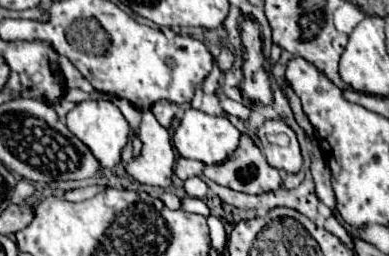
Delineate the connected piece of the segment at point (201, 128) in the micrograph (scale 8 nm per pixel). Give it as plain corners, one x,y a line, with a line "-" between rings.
187,109
181,113
179,125
173,131
173,147
177,153
185,159
197,159
205,165
215,165
225,161
239,145
239,131
233,127
233,123
225,117
207,115
199,109

